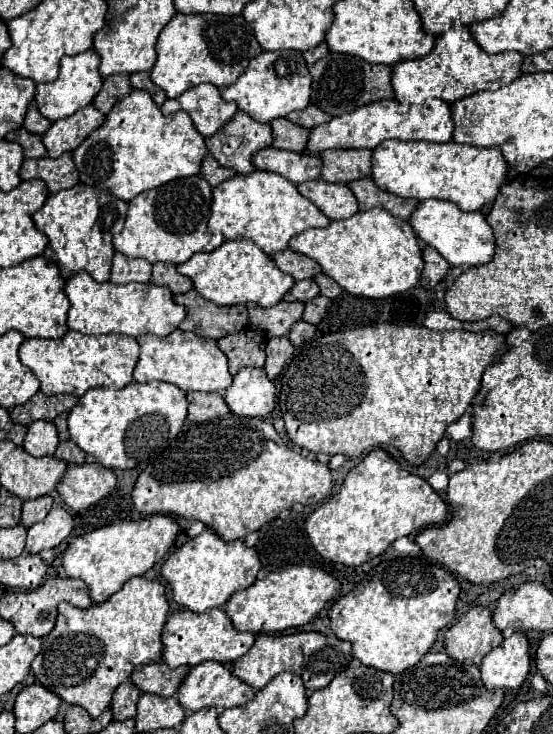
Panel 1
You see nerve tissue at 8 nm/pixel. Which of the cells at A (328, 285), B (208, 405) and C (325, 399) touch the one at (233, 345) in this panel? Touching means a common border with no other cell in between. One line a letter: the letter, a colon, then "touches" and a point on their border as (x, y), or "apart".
A: apart
B: apart
C: apart

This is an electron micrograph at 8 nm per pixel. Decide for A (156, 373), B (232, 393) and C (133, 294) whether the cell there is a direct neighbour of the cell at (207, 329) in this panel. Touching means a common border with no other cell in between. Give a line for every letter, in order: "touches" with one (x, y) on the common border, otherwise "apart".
A: touches (197, 334)
B: apart
C: touches (182, 308)

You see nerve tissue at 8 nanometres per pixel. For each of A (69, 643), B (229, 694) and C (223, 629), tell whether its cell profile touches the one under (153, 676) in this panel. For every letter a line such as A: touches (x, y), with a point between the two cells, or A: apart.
A: touches (141, 664)
B: touches (181, 680)
C: touches (172, 667)

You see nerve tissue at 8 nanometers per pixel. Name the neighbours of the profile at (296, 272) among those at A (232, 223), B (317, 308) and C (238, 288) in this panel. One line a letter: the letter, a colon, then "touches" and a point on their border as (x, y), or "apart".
A: touches (279, 251)
B: apart
C: touches (281, 269)

